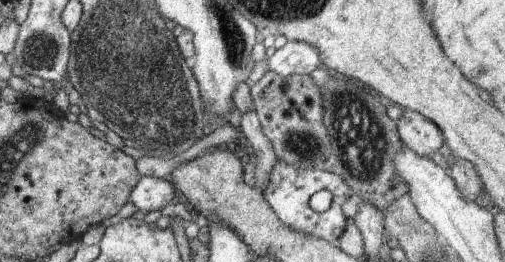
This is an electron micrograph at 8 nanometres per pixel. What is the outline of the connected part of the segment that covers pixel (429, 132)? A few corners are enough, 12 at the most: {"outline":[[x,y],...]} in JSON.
{"outline":[[418,112],[396,124],[403,146],[419,156],[437,155],[440,128]]}

